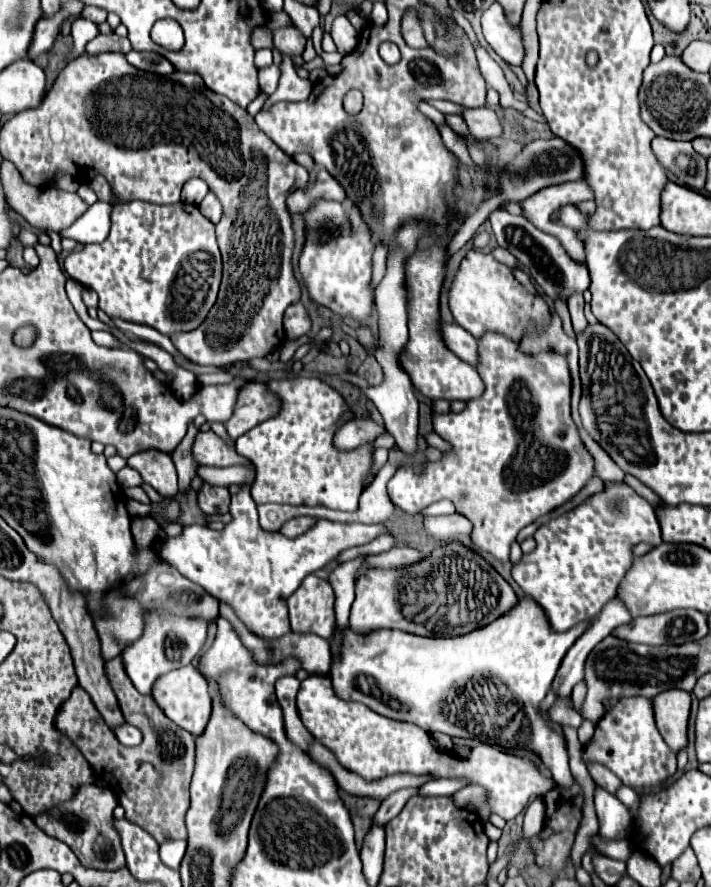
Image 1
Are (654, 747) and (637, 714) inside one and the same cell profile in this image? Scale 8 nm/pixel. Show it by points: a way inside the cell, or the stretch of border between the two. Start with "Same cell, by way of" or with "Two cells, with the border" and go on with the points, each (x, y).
Same cell, by way of (645, 733)

